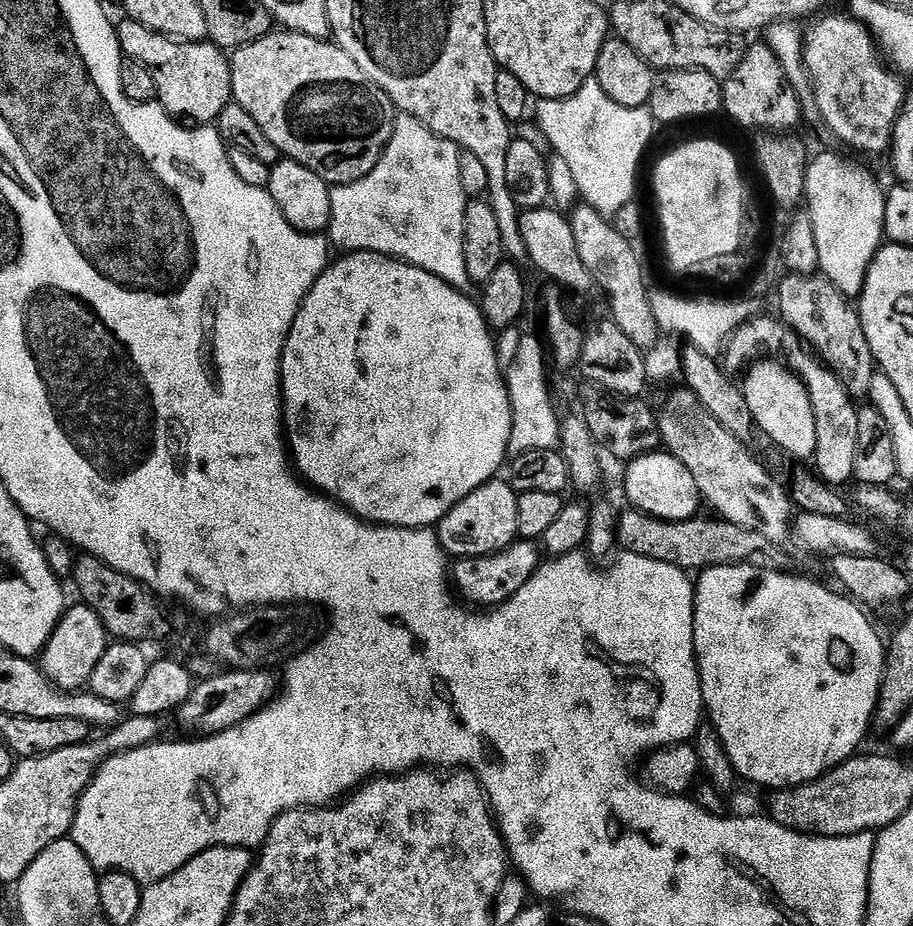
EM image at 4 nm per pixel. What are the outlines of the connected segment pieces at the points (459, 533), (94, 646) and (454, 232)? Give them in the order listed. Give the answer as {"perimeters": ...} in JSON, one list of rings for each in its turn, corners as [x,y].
{"perimeters":[[[[493,478],[478,486],[462,502],[445,514],[438,525],[438,535],[444,551],[452,558],[492,556],[516,543],[518,530],[518,493],[507,479]]],[[[83,602],[77,605],[77,608],[69,607],[61,616],[42,653],[42,671],[60,690],[83,689],[90,674],[94,674],[94,666],[98,666],[98,658],[102,658],[110,643],[105,626],[93,608]]],[[[401,115],[378,166],[358,182],[332,188],[331,243],[344,248],[340,250],[345,253],[380,252],[383,256],[414,264],[448,284],[467,285],[469,278],[464,257],[466,197],[462,190],[462,174],[459,173],[460,154],[457,145],[451,140],[443,140],[437,132],[431,132],[415,116]]]]}

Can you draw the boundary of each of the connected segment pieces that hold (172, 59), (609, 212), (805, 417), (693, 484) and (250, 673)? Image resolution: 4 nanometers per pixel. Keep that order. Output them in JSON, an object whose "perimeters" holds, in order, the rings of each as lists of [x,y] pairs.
{"perimeters":[[[[137,20],[119,21],[120,51],[129,61],[145,64],[156,77],[158,103],[173,117],[189,116],[208,126],[219,121],[222,110],[233,103],[232,66],[225,49],[213,42],[181,42]]],[[[593,76],[566,99],[540,100],[534,116],[558,156],[569,163],[583,201],[604,219],[611,219],[622,206],[630,204],[636,190],[640,160],[656,130],[649,107],[618,105]]],[[[768,360],[765,364],[756,362],[751,365],[748,381],[742,384],[744,401],[752,412],[755,425],[768,434],[774,443],[782,449],[808,460],[817,455],[818,441],[816,438],[816,411],[812,408],[812,398],[808,387],[787,363],[775,364]]],[[[667,450],[649,452],[646,456],[639,456],[627,465],[628,473],[624,476],[624,492],[628,495],[631,507],[651,512],[654,516],[661,516],[664,520],[691,520],[702,505],[700,487],[690,474],[690,470]]],[[[224,670],[221,676],[212,676],[193,687],[190,698],[178,709],[178,717],[188,728],[193,728],[196,734],[215,734],[228,728],[238,726],[250,719],[261,708],[271,704],[278,692],[278,676],[272,670]]]]}

